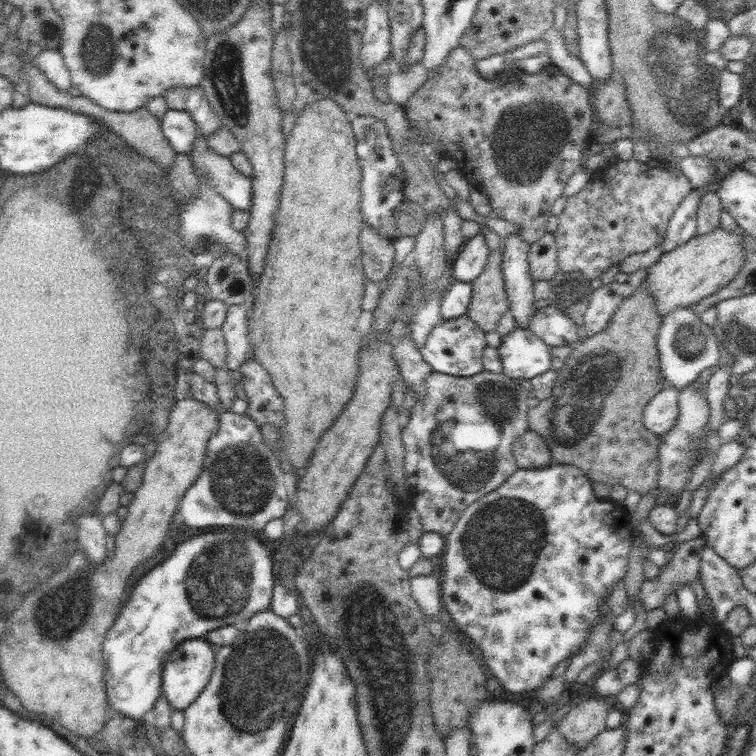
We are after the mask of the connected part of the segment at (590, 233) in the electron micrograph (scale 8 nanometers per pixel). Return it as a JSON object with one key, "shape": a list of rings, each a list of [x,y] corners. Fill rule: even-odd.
{"shape":[[[633,157],[630,160],[614,158],[593,174],[585,188],[568,197],[564,210],[558,216],[558,228],[552,233],[557,247],[558,267],[562,272],[580,271],[586,280],[603,278],[613,264],[621,264],[625,258],[644,253],[663,242],[669,220],[693,187],[680,170],[670,170],[665,166],[654,168],[658,162],[649,161],[638,162]]]}

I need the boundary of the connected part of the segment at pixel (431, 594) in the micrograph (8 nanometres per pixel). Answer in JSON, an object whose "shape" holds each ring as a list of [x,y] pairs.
{"shape":[[[416,575],[411,577],[410,586],[414,599],[423,610],[426,619],[440,618],[440,611],[443,608],[440,602],[441,585],[438,578],[433,575]]]}

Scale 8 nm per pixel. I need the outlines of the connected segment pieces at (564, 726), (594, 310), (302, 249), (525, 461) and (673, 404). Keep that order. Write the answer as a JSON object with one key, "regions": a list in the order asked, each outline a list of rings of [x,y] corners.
{"regions":[[[[593,696],[574,706],[556,726],[571,745],[582,749],[600,731],[607,729],[607,716],[611,710],[602,697]]],[[[610,279],[593,291],[583,316],[583,324],[589,334],[603,331],[610,322],[617,306],[636,290],[632,282],[618,283]]],[[[321,98],[320,100],[308,103],[308,106],[302,111],[302,116],[297,117],[296,124],[290,138],[285,143],[284,154],[284,181],[282,191],[280,192],[280,202],[278,205],[275,225],[270,239],[270,247],[266,254],[264,270],[259,278],[259,283],[254,289],[255,301],[253,307],[248,313],[248,332],[249,341],[253,350],[254,358],[268,371],[272,382],[280,396],[286,402],[286,426],[284,426],[284,436],[282,436],[282,448],[288,454],[294,472],[302,474],[313,450],[323,434],[330,428],[340,410],[346,406],[354,390],[354,382],[358,378],[358,354],[362,350],[362,332],[358,330],[358,318],[362,312],[362,292],[364,292],[364,272],[362,272],[362,252],[360,252],[360,224],[362,224],[363,214],[361,208],[360,180],[362,170],[355,150],[357,140],[351,126],[351,117],[347,116],[338,103],[331,98]]],[[[528,429],[517,438],[514,454],[519,468],[537,468],[554,462],[548,445],[535,430]]],[[[669,384],[660,390],[643,410],[644,426],[654,432],[663,435],[670,430],[677,421],[679,413],[680,391]]]]}

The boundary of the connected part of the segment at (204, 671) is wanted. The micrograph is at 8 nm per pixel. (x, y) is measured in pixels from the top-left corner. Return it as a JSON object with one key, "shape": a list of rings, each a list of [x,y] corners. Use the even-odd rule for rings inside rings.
{"shape":[[[205,637],[188,638],[176,646],[164,666],[161,682],[162,693],[165,694],[169,705],[175,706],[178,710],[186,710],[210,682],[215,665],[214,648]]]}

